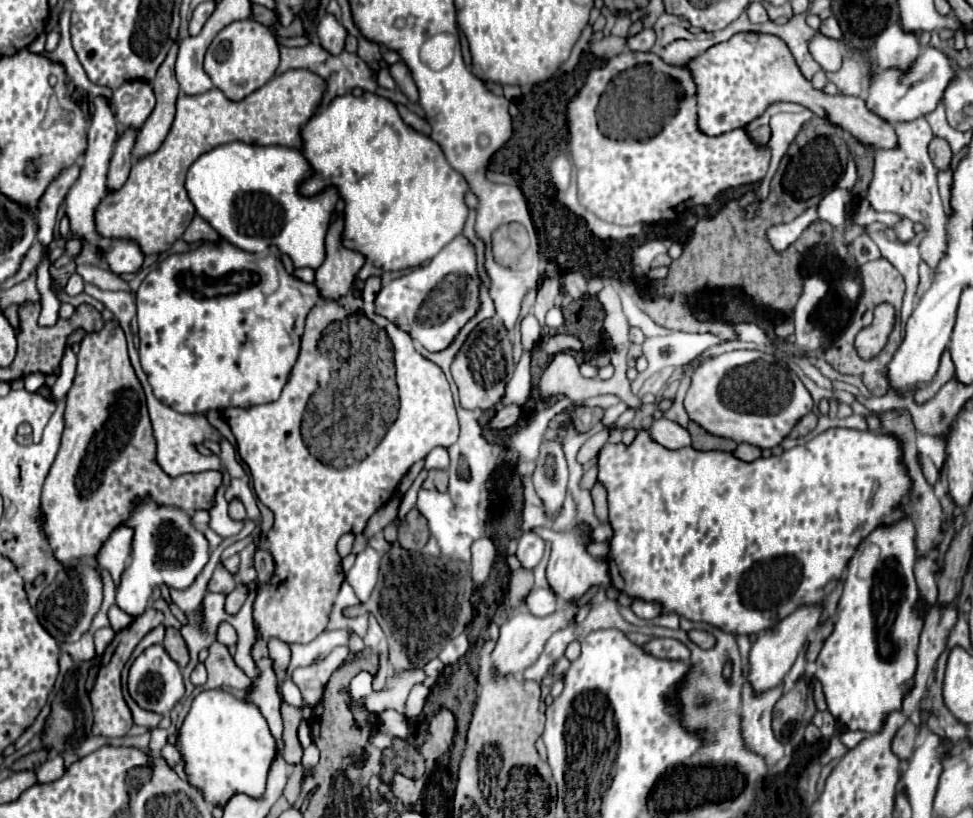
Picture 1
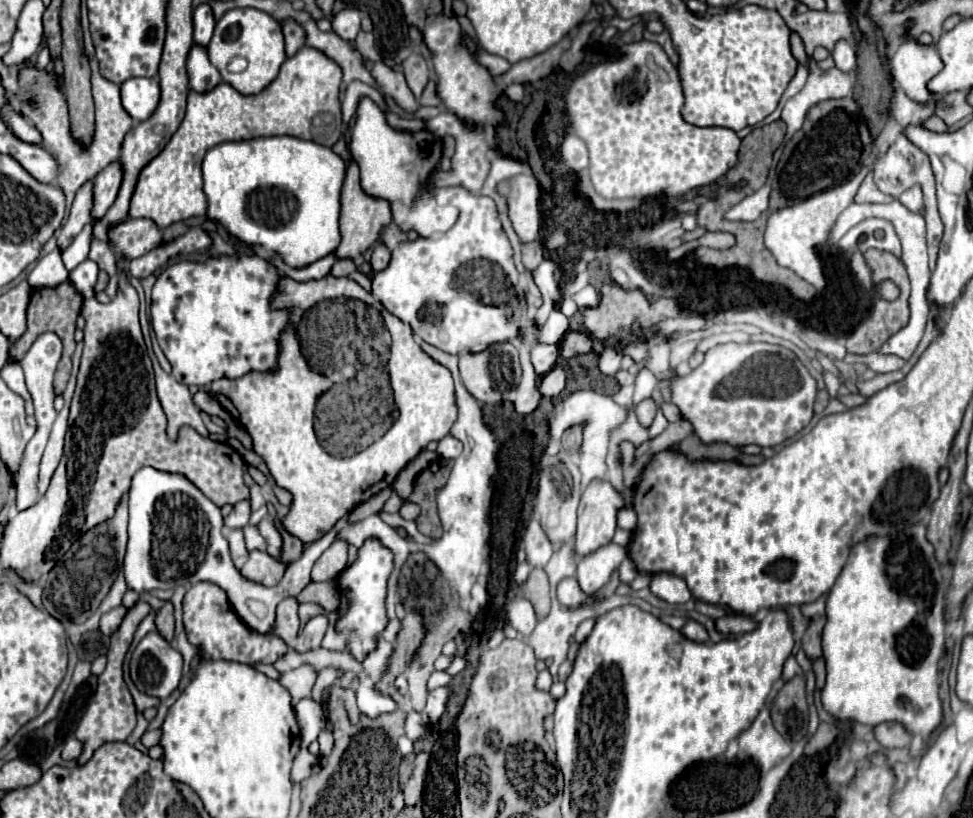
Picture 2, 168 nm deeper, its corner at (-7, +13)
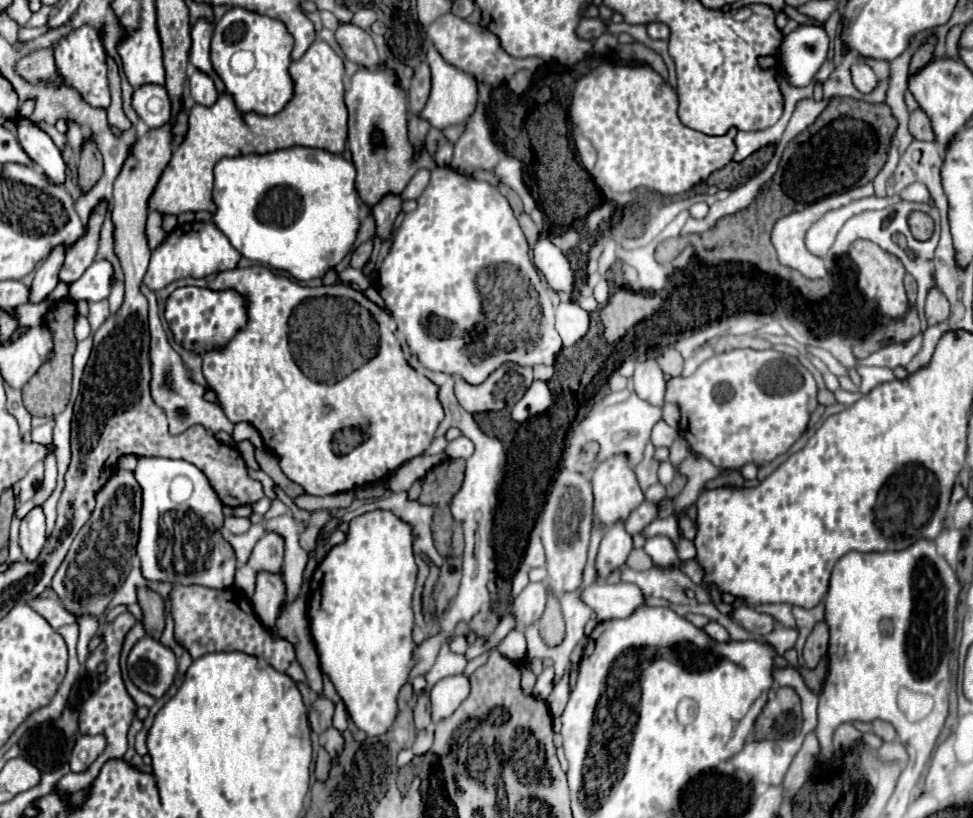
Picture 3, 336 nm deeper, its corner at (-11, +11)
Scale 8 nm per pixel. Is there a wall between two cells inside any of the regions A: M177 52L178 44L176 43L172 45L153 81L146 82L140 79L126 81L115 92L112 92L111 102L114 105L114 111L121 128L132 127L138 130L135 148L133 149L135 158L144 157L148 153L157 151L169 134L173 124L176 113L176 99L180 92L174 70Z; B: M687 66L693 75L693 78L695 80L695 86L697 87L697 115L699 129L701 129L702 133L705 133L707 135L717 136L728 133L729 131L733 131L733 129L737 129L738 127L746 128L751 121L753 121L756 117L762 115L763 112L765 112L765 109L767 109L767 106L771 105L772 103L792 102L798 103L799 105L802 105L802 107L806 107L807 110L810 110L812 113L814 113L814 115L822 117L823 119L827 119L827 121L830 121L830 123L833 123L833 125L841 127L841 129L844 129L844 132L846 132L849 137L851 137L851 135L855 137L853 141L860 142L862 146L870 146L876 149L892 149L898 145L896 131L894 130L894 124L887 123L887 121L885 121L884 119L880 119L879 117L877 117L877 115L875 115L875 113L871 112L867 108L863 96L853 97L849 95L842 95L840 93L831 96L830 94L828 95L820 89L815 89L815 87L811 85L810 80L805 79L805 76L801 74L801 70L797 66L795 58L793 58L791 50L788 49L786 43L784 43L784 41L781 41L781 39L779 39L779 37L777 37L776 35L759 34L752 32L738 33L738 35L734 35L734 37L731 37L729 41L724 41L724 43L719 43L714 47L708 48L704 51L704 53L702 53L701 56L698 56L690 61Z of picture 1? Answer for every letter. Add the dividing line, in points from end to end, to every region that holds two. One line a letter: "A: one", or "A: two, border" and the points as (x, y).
A: two, border (150, 82), (155, 103), (139, 130)
B: one

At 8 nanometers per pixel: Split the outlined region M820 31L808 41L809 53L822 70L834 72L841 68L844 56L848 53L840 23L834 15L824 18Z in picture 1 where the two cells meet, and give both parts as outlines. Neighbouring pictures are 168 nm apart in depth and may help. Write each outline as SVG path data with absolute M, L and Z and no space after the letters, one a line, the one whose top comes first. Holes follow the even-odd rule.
M834 15L829 16L829 18L824 18L822 21L822 25L820 26L820 31L822 35L829 36L836 41L840 41L841 44L844 44L844 38L841 30L840 23Z
M816 32L816 35L808 41L808 49L820 68L827 73L839 70L844 56L848 53L845 44L822 35L821 32Z

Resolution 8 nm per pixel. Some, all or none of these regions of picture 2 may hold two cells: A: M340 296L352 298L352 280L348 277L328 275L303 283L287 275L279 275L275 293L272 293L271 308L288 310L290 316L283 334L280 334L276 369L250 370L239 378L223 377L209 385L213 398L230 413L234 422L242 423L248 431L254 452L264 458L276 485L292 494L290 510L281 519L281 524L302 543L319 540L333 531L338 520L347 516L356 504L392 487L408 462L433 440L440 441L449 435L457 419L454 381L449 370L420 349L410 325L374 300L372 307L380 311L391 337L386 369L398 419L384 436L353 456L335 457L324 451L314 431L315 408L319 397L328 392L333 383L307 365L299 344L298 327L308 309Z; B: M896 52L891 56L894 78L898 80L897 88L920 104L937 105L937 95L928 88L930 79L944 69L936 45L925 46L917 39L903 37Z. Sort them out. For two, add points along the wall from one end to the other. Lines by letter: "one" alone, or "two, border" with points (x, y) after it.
A: one
B: one

